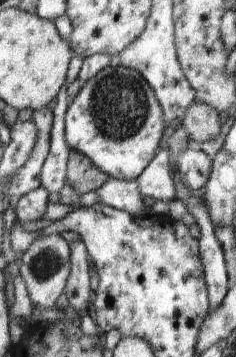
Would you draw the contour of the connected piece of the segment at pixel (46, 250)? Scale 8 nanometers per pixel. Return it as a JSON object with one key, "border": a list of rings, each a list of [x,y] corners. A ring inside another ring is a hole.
{"border":[[[60,235],[39,236],[25,253],[18,258],[19,272],[26,282],[30,300],[41,309],[55,306],[56,299],[62,294],[71,265],[70,247]]]}

